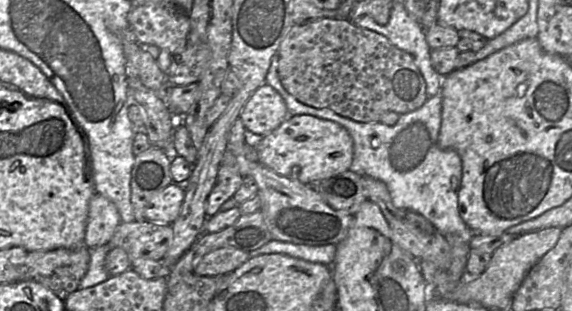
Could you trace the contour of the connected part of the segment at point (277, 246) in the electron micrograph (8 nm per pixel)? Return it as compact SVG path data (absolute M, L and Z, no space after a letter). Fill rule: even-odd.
M271 240L262 247L248 252L249 259L264 254L285 254L308 262L331 266L336 254L336 244L304 245Z

